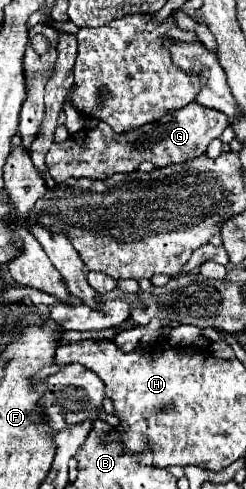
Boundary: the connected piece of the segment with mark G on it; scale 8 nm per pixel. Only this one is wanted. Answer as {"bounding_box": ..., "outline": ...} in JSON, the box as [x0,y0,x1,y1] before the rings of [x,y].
{"bounding_box":[46,101,228,183],"outline":[[[196,101],[188,107],[182,107],[180,111],[172,111],[172,115],[164,115],[160,123],[146,123],[144,127],[126,131],[124,135],[116,135],[108,123],[100,121],[98,127],[76,131],[76,135],[70,135],[64,143],[52,143],[46,155],[46,165],[54,181],[62,183],[70,177],[108,179],[114,173],[130,173],[136,171],[142,161],[150,161],[156,167],[184,163],[202,155],[208,143],[214,137],[220,137],[228,125],[228,117],[222,111],[204,107]]]}

